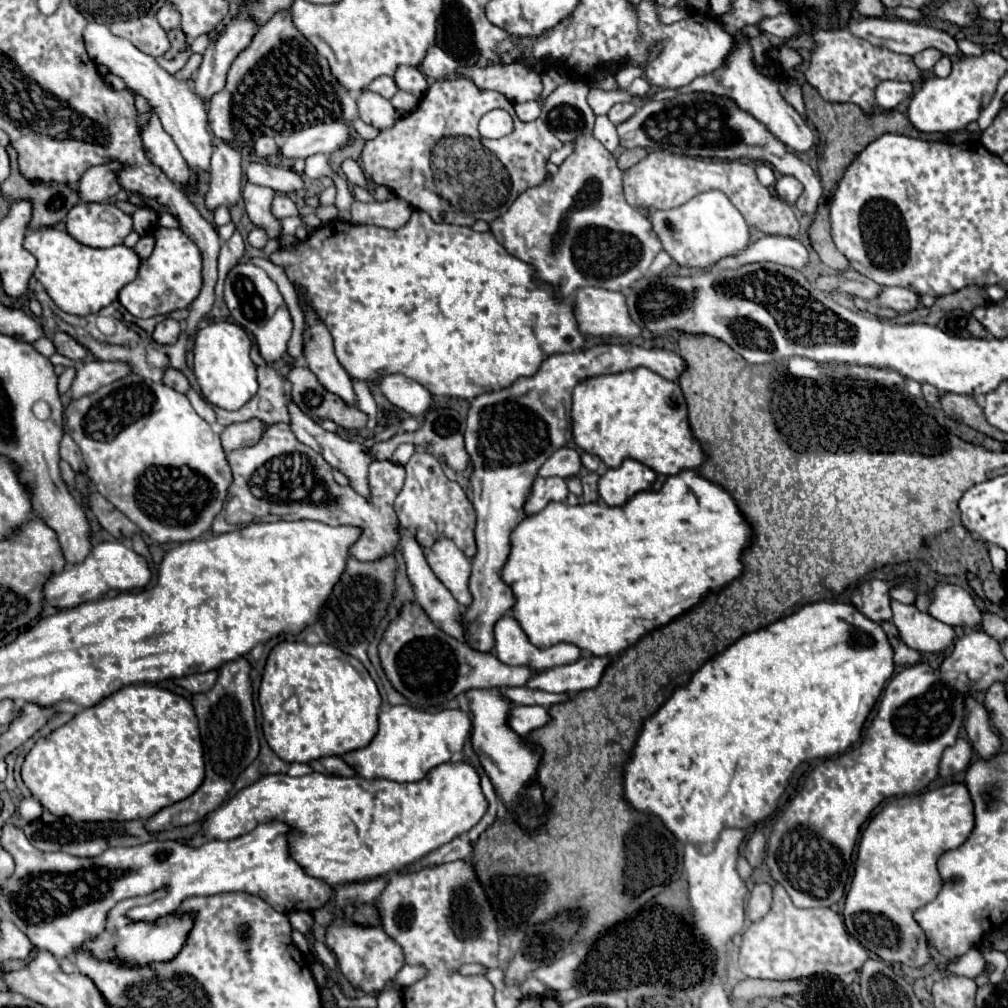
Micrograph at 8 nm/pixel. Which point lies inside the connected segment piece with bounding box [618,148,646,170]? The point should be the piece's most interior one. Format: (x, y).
(628, 157)

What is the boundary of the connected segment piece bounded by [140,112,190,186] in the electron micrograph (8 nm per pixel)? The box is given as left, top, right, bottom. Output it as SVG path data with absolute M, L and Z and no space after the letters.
M150 112L146 126L140 128L140 136L142 136L148 160L160 166L174 184L184 186L190 178L190 172L188 172L190 168L184 162L180 150L176 148L172 136L166 134L164 128L160 126L160 118L154 112Z

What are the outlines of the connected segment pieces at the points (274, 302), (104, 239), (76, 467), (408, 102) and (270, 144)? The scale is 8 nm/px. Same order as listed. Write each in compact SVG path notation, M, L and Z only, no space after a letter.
M250 262L236 264L226 276L224 300L228 304L234 322L240 324L250 334L254 334L260 348L260 356L266 360L266 364L278 362L286 352L286 344L292 334L292 318L278 286L270 280L270 276L262 268Z
M76 204L66 216L66 232L84 246L110 248L132 232L132 216L114 204Z
M64 434L62 442L60 442L60 456L62 456L62 460L66 460L66 462L72 466L72 470L74 470L76 474L84 472L82 454L80 454L80 450L78 450L76 442L74 442L68 434Z
M400 90L400 92L396 92L396 96L394 96L390 102L392 102L392 106L394 106L396 110L410 112L417 107L419 99L410 93Z
M262 136L262 138L256 140L254 150L256 150L256 154L258 154L260 158L270 158L270 156L274 156L274 154L278 152L278 146L276 146L276 142L274 142L272 138Z

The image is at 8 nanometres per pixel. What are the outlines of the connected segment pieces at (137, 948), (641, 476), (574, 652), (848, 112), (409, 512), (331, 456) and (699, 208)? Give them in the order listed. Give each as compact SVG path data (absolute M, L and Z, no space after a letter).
M158 890L158 892L154 892L150 896L144 896L144 898L128 898L128 900L122 900L110 912L106 930L98 938L94 938L94 942L86 942L84 948L90 948L94 952L94 956L98 956L102 960L106 960L106 958L108 960L122 960L122 962L132 964L132 966L144 966L144 964L152 964L152 962L172 960L180 952L180 948L184 946L186 934L192 928L192 918L190 916L164 916L164 918L160 918L154 924L146 924L146 922L132 924L126 918L126 910L130 910L132 906L138 906L138 904L148 904L154 898L162 896L162 894L164 894L164 890Z
M624 460L620 468L610 468L598 482L600 498L610 506L626 504L634 494L650 490L656 472L638 460Z
M510 614L500 618L494 626L494 654L508 666L528 666L536 672L572 664L580 658L580 650L574 644L562 642L544 650L532 646Z
M804 84L804 106L806 106L808 122L812 122L812 126L818 130L818 136L820 136L818 172L820 172L826 200L834 194L844 170L856 158L856 154L860 150L864 150L864 146L868 146L870 142L880 138L882 134L888 134L888 132L890 134L904 134L904 136L920 138L920 140L928 140L928 142L948 138L948 134L924 134L924 132L914 130L914 126L908 122L908 118L898 110L882 112L882 114L874 114L874 116L864 116L864 112L854 104L830 104L830 102L822 100L820 94L810 84Z
M416 450L408 460L406 482L402 492L396 496L394 510L400 524L408 530L408 534L418 540L422 548L430 548L438 538L450 538L466 554L466 558L476 556L474 508L466 498L464 490L458 486L458 482L450 482L442 472L440 462L426 450Z
M288 402L288 412L292 416L292 432L296 434L296 438L300 442L304 442L306 446L310 446L312 450L316 450L318 454L324 456L324 460L334 468L334 470L340 470L346 478L348 478L348 484L364 498L370 500L370 486L368 486L368 466L372 464L372 456L370 452L366 450L364 452L364 446L360 442L354 442L354 440L348 440L348 438L342 438L338 434L332 434L332 432L326 432L324 428L320 428L320 424L316 424L310 416L306 416L296 404Z
M720 190L698 194L672 210L654 210L650 222L662 242L662 250L668 252L676 264L690 270L712 268L718 260L740 254L750 244L750 226Z

